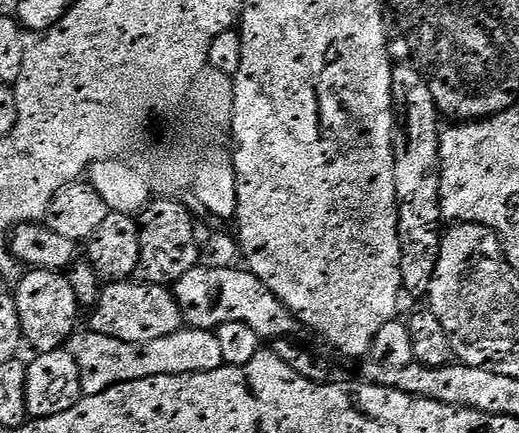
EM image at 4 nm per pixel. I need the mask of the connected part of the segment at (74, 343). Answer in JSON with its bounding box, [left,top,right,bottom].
[69,326,224,396]

